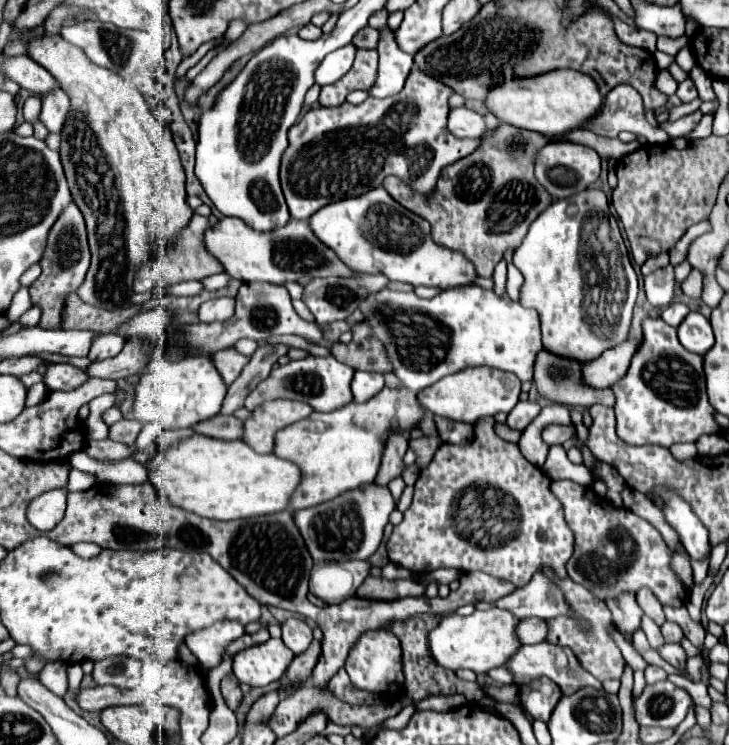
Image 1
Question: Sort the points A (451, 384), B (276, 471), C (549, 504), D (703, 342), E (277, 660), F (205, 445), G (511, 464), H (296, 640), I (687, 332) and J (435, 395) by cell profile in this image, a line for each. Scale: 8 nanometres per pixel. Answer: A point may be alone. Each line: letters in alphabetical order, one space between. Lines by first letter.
A J
B F
C G
D I
E
H

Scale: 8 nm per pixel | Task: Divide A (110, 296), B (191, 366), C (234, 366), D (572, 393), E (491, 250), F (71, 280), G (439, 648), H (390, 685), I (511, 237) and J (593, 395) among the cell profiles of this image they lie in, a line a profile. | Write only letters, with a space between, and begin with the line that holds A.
A
B
C
D J
E I
F
G
H

